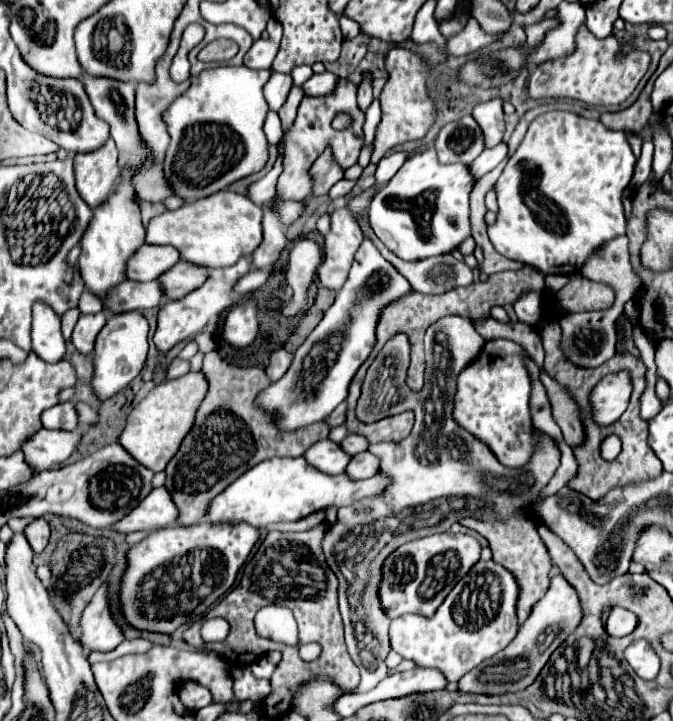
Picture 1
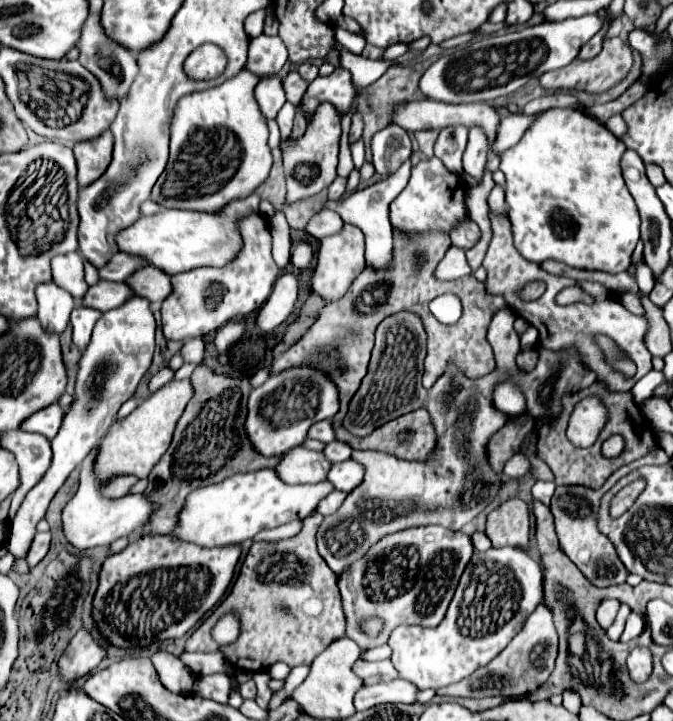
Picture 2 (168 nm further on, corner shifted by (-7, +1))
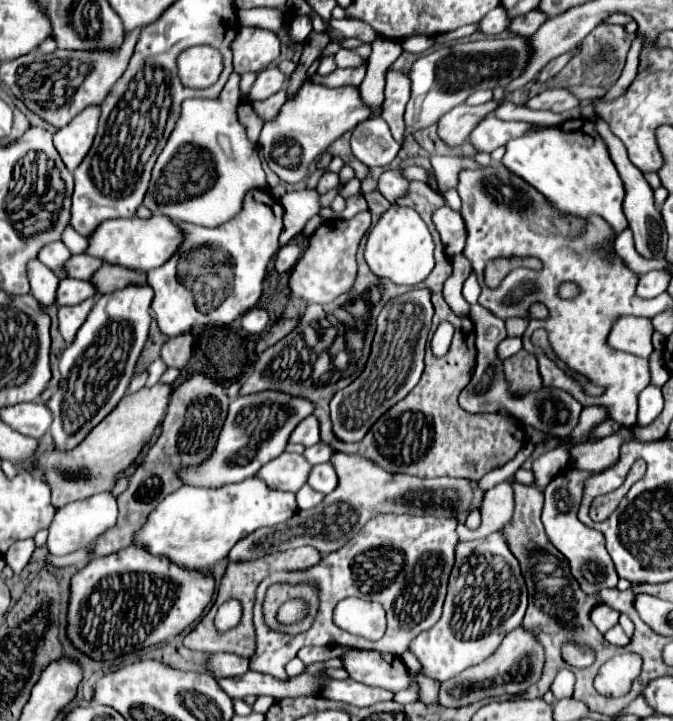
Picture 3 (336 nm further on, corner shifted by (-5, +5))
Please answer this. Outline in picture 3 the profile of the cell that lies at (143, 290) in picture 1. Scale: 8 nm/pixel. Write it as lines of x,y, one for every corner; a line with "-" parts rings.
62,279
58,287
58,299
56,305
76,305
84,299
96,297
98,291
92,281
80,281
80,279

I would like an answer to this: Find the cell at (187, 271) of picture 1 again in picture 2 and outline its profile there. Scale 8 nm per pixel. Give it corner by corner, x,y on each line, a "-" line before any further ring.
140,267
126,279
126,285
138,297
144,297
152,303
162,303
162,299
170,295
170,275
158,271
156,267

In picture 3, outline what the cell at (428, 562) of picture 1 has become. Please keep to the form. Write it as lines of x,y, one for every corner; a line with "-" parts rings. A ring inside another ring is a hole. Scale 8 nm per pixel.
378,515
366,523
364,529
354,535
354,539
344,545
340,551
328,553
316,567
296,573
272,573
268,575
256,593
254,605
254,627
256,627
256,653
250,659
250,669
272,675
276,679
288,679
284,667
304,645
350,645
356,649
372,649
372,651
388,651
400,657
410,641
436,625
442,615
442,603
446,599
448,575
452,571
454,555
456,555
456,521
454,519
438,519
438,517
414,517
414,515
-
276,583
312,583
318,587
320,605
312,627
298,635
288,635
282,631
274,631
266,625
262,605
270,585
-
346,597
360,597
366,601
378,601
386,609
388,629
382,639
368,641
356,635
342,631
334,619
334,607
338,601

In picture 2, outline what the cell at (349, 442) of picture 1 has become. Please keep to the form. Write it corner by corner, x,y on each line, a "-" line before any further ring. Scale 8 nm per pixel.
332,441
324,447
324,457
330,461
330,463
340,463
340,461
346,461
350,459
350,445
342,443
342,441

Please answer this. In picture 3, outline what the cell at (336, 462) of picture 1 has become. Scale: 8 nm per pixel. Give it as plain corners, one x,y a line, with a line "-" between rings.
284,451
280,457
266,463
258,471
258,477
264,479
272,489
296,493
302,485
306,485
308,471
312,471
312,465
304,459
304,455

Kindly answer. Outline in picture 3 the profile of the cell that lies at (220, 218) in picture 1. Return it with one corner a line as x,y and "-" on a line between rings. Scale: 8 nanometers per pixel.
134,215
128,219
112,219
100,223
100,227
92,233
86,253
100,257
106,263
124,265
136,271
152,271
176,255
176,247
180,247
180,243
184,243
184,235
176,221
168,219
166,215
152,215
150,219
140,219

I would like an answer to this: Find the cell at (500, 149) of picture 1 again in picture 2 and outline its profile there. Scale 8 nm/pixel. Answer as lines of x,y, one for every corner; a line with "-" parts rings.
536,113
534,117
530,117
530,123
528,123
528,117
520,117
520,115
506,115
504,119
500,121
500,127
498,127
498,137
494,141
494,153
502,153
506,151
508,147
516,145
520,141
520,137
524,135
524,131
532,125
532,121
538,117
540,113

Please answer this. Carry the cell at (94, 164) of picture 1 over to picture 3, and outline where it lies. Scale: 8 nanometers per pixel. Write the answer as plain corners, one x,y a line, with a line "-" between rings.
88,107
78,117
74,117
66,127
58,129
58,133
54,135
54,145
62,161
66,163
68,171
76,171
84,155
88,155
96,137
98,119
100,119
100,109

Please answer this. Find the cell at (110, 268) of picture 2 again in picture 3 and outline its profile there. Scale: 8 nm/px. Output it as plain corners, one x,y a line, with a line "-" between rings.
72,255
72,259
66,263
66,271
68,271
68,277
74,277
74,279
92,279
92,275
102,265
104,261
92,255

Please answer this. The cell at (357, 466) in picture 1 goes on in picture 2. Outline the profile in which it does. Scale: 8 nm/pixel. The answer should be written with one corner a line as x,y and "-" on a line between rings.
352,459
348,461
342,461
342,463
336,463
330,471
328,471
328,477
326,477
336,491
352,491
354,487
358,487
358,483
362,483
362,465
360,463
354,463

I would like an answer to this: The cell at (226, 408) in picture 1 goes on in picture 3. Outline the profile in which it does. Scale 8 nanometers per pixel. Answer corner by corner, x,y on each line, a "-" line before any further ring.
192,375
184,383
180,383
170,399
168,415
162,423
162,433
156,439
156,443
146,453
144,461
136,467
134,475
130,477
128,489
118,497
120,517
118,523
102,533
94,543
96,555
110,555
116,553
128,545
134,543
136,531
144,527
148,521
148,515
152,509
172,491
180,489
184,483
180,483
180,467
196,467
212,455
216,447
216,435
220,435
220,427
224,425
224,419
228,415
230,397
226,395
226,387
216,383
214,379
208,379
208,375

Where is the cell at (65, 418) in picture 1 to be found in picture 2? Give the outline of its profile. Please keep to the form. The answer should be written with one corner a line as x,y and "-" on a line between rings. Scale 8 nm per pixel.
52,403
50,407
44,407
42,411
36,411
28,419
22,421
20,429
30,431
30,433
40,433
48,439
52,439
58,433
58,427
62,423
62,407
58,403

